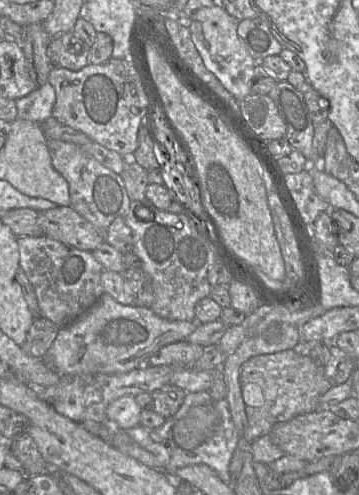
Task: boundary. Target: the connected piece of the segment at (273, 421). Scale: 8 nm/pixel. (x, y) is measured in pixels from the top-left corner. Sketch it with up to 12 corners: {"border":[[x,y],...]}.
{"border":[[294,349],[240,368],[250,442],[319,409],[324,367]]}

